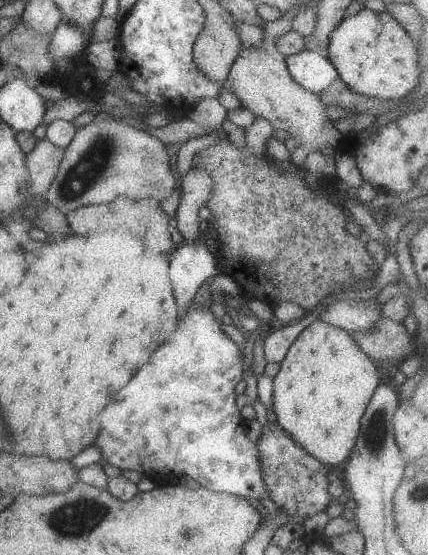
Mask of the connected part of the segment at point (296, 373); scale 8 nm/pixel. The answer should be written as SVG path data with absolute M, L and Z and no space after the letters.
M321 319L312 322L308 327L305 327L296 341L290 346L286 357L281 361L280 369L277 375L273 378L273 410L277 417L277 421L285 431L290 433L290 437L296 441L295 443L304 448L312 457L321 461L325 466L334 469L340 463L344 463L350 457L352 448L356 443L358 432L361 424L361 417L364 415L364 410L377 388L377 385L383 380L383 375L379 373L376 363L373 362L368 355L366 355L355 342L355 339L348 333L348 331L337 328L336 326L327 324Z

